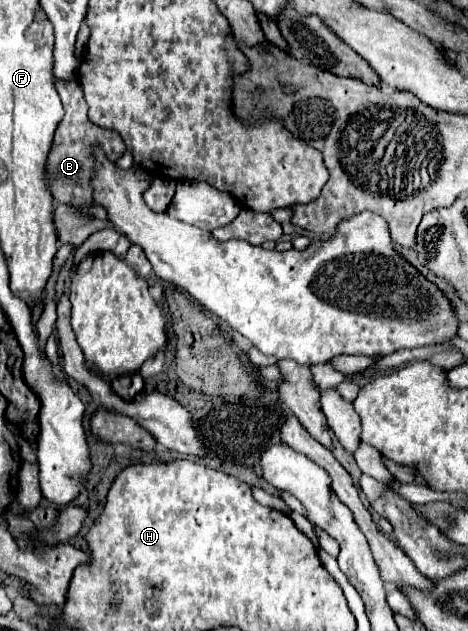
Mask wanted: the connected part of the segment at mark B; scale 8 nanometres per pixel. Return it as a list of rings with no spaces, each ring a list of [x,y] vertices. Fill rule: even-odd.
[[[56,80],[56,90],[62,98],[64,118],[58,124],[58,130],[54,136],[54,146],[52,146],[52,152],[48,156],[48,164],[46,164],[48,166],[50,192],[54,196],[54,204],[72,204],[72,206],[78,206],[82,210],[88,210],[88,206],[92,204],[90,180],[94,174],[94,158],[90,154],[90,146],[92,144],[102,146],[108,160],[118,160],[126,152],[126,148],[124,148],[124,142],[118,136],[118,132],[100,128],[100,126],[90,122],[88,104],[84,100],[82,86],[76,80],[72,80],[72,82]]]

